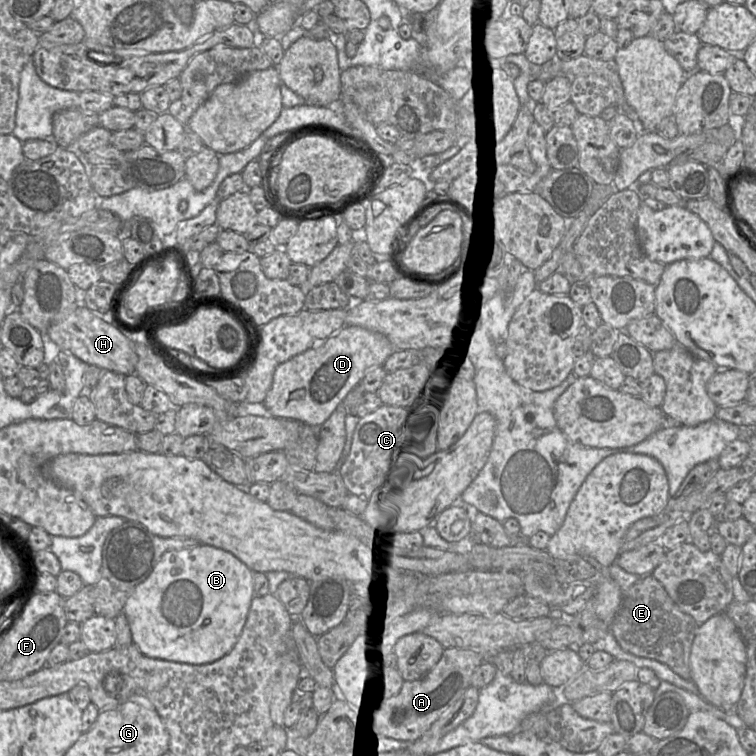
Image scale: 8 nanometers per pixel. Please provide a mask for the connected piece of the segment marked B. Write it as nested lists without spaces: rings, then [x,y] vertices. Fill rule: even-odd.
[[[210,545],[165,552],[149,576],[138,584],[123,607],[132,642],[150,658],[207,664],[228,654],[238,641],[254,597],[253,572],[230,552]]]

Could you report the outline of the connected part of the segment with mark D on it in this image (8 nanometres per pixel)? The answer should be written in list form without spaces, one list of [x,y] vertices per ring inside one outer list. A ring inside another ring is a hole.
[[[344,326],[338,332],[277,366],[263,401],[269,415],[320,427],[371,369],[382,366],[395,351],[389,339],[359,326]]]

